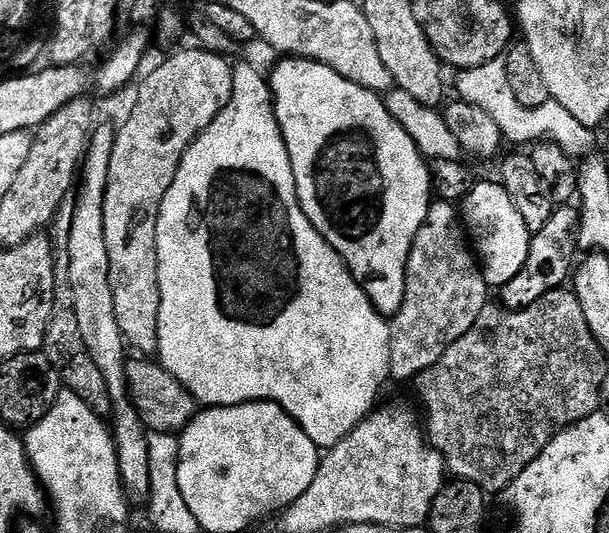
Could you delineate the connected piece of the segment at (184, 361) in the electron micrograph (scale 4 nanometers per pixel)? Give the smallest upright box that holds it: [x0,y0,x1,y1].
[157,64,391,450]

